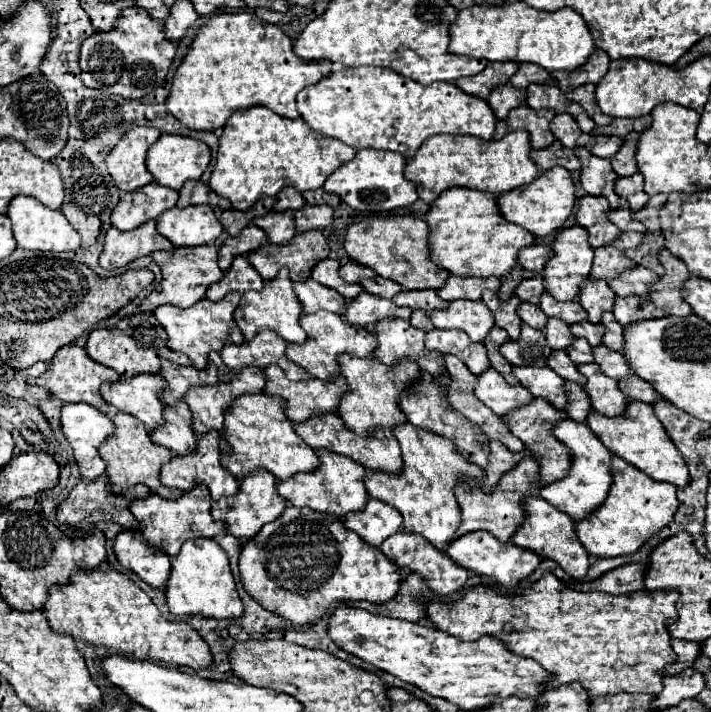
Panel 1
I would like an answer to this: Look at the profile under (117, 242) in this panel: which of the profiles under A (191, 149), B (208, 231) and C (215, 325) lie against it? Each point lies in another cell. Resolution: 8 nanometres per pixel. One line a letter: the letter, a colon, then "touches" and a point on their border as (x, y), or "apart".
A: apart
B: touches (162, 235)
C: apart

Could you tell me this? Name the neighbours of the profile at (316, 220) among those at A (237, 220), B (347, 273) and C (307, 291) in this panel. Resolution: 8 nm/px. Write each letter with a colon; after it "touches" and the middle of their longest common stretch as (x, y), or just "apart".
A: apart
B: apart
C: apart

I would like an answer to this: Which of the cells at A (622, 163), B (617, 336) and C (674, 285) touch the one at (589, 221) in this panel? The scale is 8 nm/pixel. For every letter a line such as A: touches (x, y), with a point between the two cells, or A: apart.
A: apart
B: apart
C: apart

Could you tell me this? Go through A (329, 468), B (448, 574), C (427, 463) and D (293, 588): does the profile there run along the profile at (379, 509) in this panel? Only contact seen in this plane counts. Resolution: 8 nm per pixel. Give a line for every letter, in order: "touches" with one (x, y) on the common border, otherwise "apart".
A: touches (359, 509)
B: touches (390, 536)
C: touches (391, 506)
D: touches (358, 534)

